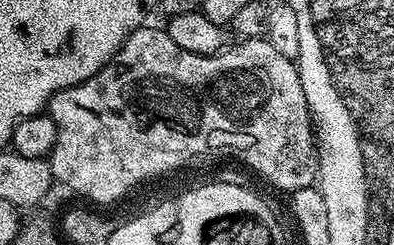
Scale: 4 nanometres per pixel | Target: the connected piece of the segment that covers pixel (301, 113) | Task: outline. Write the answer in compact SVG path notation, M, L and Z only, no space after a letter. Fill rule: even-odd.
M141 26L135 28L122 42L122 46L114 54L114 58L98 74L94 74L86 82L70 86L58 94L54 94L49 100L46 109L51 116L54 126L58 130L56 145L50 157L52 175L57 185L65 184L72 192L93 200L96 204L112 204L120 200L135 184L148 180L151 176L160 176L171 168L180 168L187 160L195 156L233 156L241 160L248 168L253 168L264 180L269 180L276 188L285 188L288 194L294 193L299 188L310 188L318 180L318 145L312 123L312 111L306 102L306 90L302 90L302 78L297 61L291 55L279 52L268 38L244 38L224 49L217 56L203 56L202 54L190 54L190 50L182 50L182 46L174 43L174 38L168 36L163 27L148 28Z

